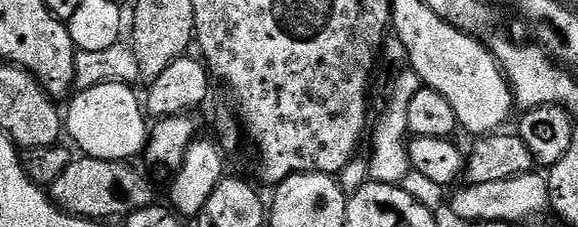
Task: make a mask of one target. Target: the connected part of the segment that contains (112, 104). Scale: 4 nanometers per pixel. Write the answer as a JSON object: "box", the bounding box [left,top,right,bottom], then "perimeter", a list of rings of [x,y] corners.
{"box":[64,81,148,162],"perimeter":[[[109,81],[87,90],[78,90],[69,99],[70,107],[64,110],[64,130],[68,138],[71,138],[69,141],[75,147],[78,145],[85,157],[124,162],[134,160],[137,154],[139,157],[145,151],[148,114],[143,99],[134,89],[133,85],[125,82]]]}

